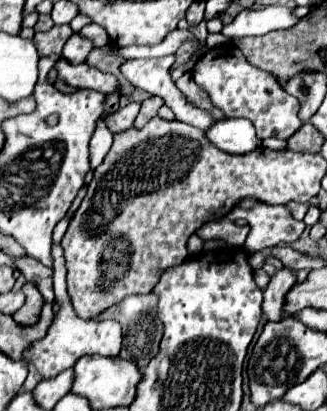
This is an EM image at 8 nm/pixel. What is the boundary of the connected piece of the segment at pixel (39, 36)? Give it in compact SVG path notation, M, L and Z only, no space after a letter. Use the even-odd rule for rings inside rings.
M55 25L47 33L35 33L33 43L41 57L43 55L61 55L61 49L71 35L73 35L73 29L69 25Z

